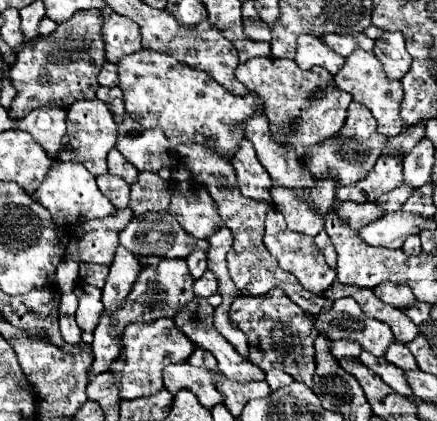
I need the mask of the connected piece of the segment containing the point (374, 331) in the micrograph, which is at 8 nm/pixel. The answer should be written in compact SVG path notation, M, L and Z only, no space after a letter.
M341 298L341 300L335 300L333 308L321 316L315 318L315 326L319 330L319 334L327 334L331 340L355 340L359 344L363 344L363 348L375 356L383 356L385 350L389 348L389 344L395 342L395 336L393 336L393 330L391 326L387 326L385 322L381 320L375 320L375 318L367 318L359 304L353 300L353 298Z

